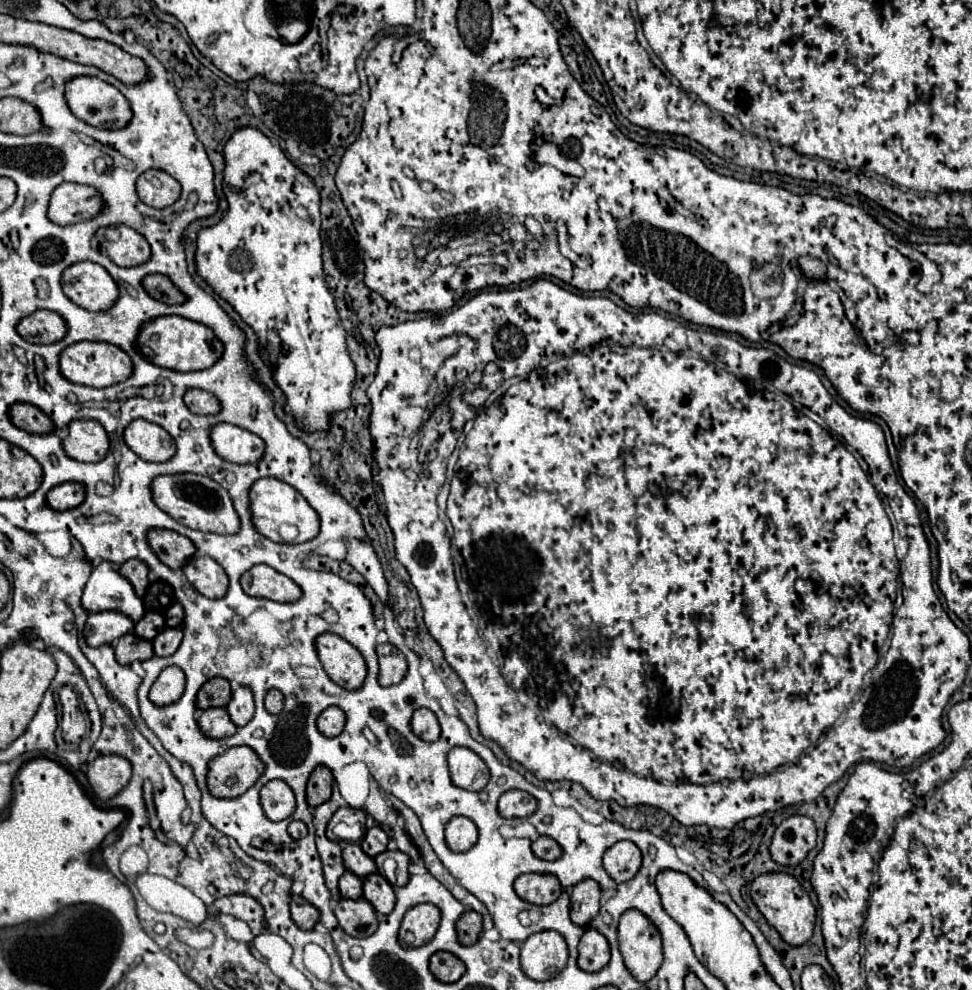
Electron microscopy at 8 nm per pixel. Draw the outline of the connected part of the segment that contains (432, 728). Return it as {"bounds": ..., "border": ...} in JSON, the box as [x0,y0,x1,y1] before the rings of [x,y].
{"bounds":[411,708,441,742],"border":[[[419,708],[419,710],[413,712],[411,730],[413,730],[415,736],[419,736],[425,742],[435,742],[439,738],[439,734],[441,734],[437,716],[427,708]]]}

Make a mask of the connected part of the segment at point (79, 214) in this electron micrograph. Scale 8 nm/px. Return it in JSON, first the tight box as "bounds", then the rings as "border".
{"bounds":[47,182,103,226],"border":[[[63,182],[59,184],[49,200],[47,216],[53,224],[69,226],[85,222],[103,210],[101,194],[85,184]]]}

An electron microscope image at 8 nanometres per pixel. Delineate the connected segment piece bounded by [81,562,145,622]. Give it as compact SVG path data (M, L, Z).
M99 562L93 568L85 584L81 604L87 612L121 610L121 614L129 614L133 622L139 622L145 614L143 602L137 598L133 586L111 562Z

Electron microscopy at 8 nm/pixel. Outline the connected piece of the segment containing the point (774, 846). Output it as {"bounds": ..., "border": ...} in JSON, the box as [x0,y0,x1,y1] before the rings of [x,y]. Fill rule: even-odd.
{"bounds":[771,816,817,866],"border":[[[791,816],[783,820],[771,840],[771,860],[781,866],[797,866],[809,850],[815,848],[817,828],[807,816]]]}

